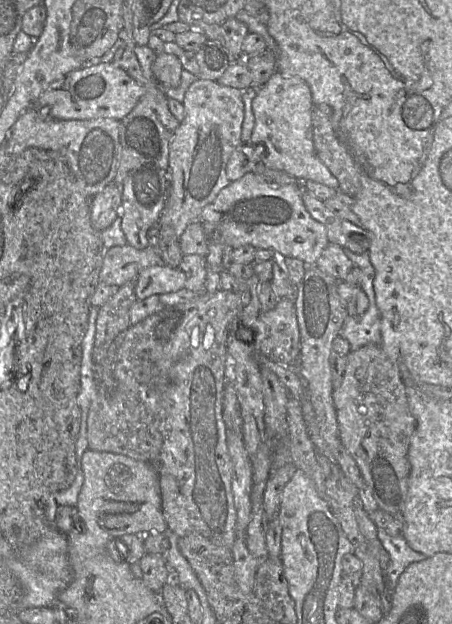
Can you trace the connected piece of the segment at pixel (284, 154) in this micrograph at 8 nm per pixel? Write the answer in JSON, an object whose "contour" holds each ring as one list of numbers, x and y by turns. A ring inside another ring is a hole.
{"contour":[[277,70,269,81,258,89,253,99,255,127,250,143,260,148,263,164,266,167,283,171,297,180,310,180,339,190,338,180,320,160,314,148,312,107,312,94,307,82,298,76,285,76]]}

